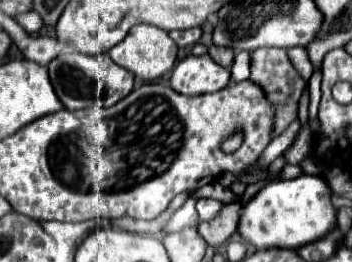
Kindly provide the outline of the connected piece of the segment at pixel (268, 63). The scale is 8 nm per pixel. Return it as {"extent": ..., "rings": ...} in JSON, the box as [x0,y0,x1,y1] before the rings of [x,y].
{"extent":[250,47,308,135],"rings":[[[264,47],[252,51],[252,63],[250,63],[250,81],[254,81],[258,87],[262,87],[266,99],[274,107],[274,135],[280,135],[292,121],[298,119],[298,101],[308,87],[308,81],[294,69],[290,63],[290,57],[286,49],[278,47]]]}

